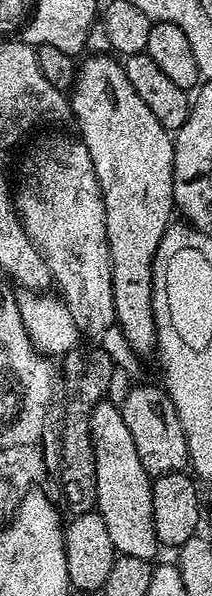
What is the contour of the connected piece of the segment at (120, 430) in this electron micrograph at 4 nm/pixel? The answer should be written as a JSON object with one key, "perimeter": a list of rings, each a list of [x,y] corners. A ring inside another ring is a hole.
{"perimeter":[[[110,402],[96,404],[90,414],[90,436],[96,457],[96,510],[104,517],[118,555],[153,560],[160,544],[152,521],[152,477],[144,465],[140,465],[140,453],[136,453],[132,433],[128,425],[124,425],[121,406]]]}

